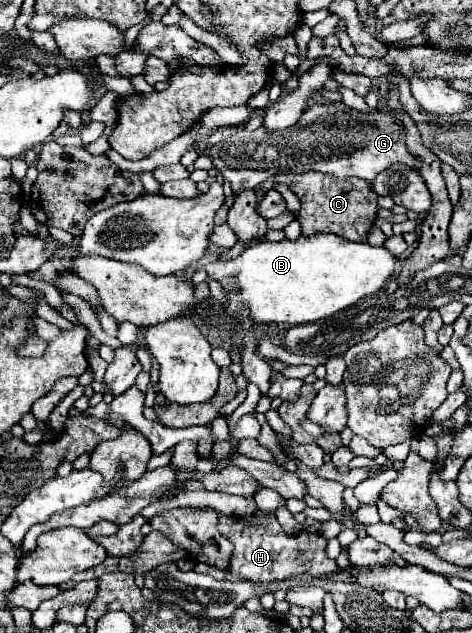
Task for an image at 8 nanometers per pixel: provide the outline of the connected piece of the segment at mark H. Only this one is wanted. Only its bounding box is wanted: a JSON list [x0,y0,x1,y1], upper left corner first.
[218,512,338,582]

